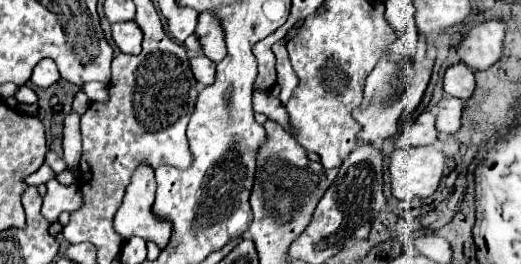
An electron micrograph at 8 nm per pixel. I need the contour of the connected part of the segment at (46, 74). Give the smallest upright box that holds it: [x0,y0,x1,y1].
[31,59,59,87]

